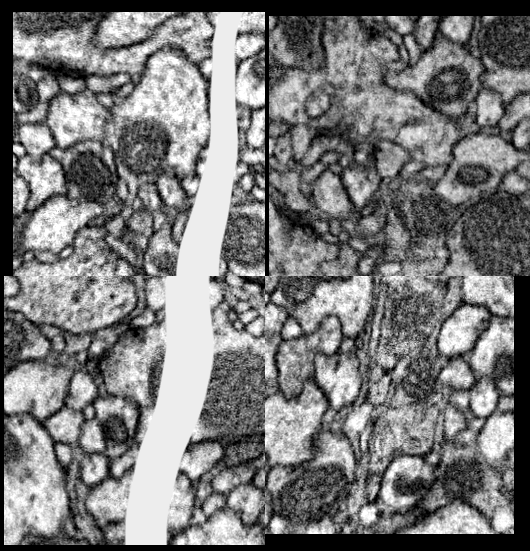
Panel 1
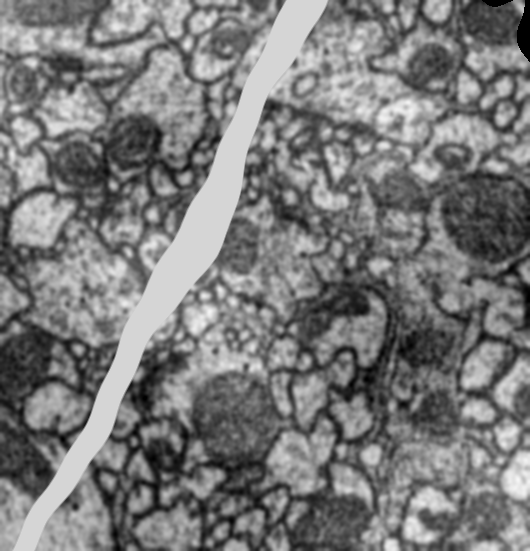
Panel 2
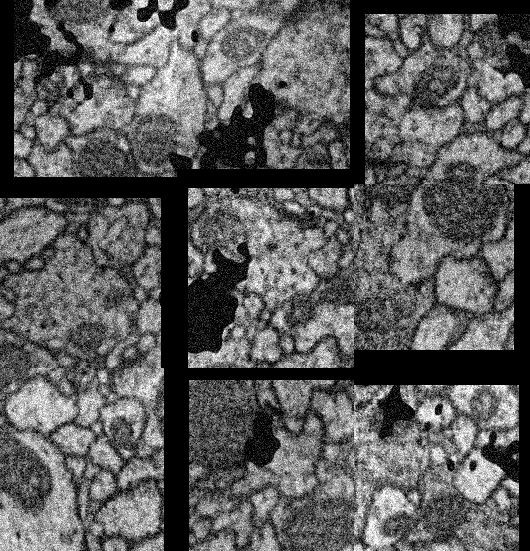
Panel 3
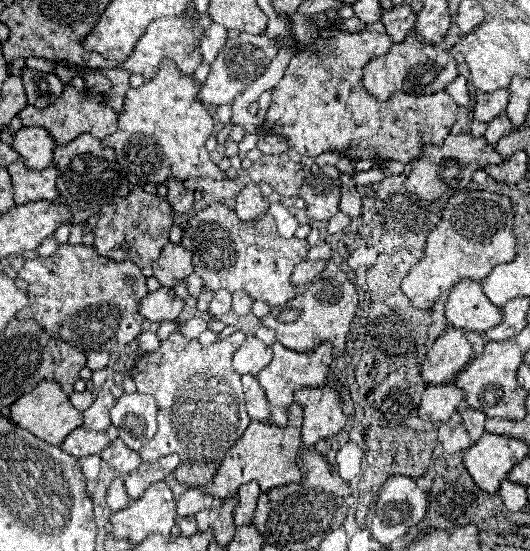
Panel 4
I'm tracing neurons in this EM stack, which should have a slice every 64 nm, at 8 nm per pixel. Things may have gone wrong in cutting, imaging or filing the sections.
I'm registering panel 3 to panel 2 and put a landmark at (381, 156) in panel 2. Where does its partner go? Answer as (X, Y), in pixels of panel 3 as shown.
(397, 176)

